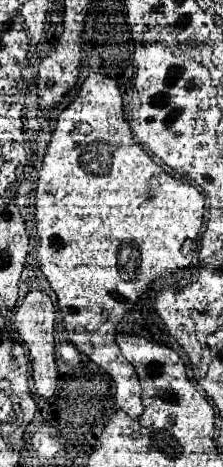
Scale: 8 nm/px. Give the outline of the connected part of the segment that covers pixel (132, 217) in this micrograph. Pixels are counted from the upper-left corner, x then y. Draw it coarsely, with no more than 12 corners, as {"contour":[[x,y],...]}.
{"contour":[[114,80],[60,114],[38,266],[138,420],[116,334],[192,264],[204,196],[136,142]]}

